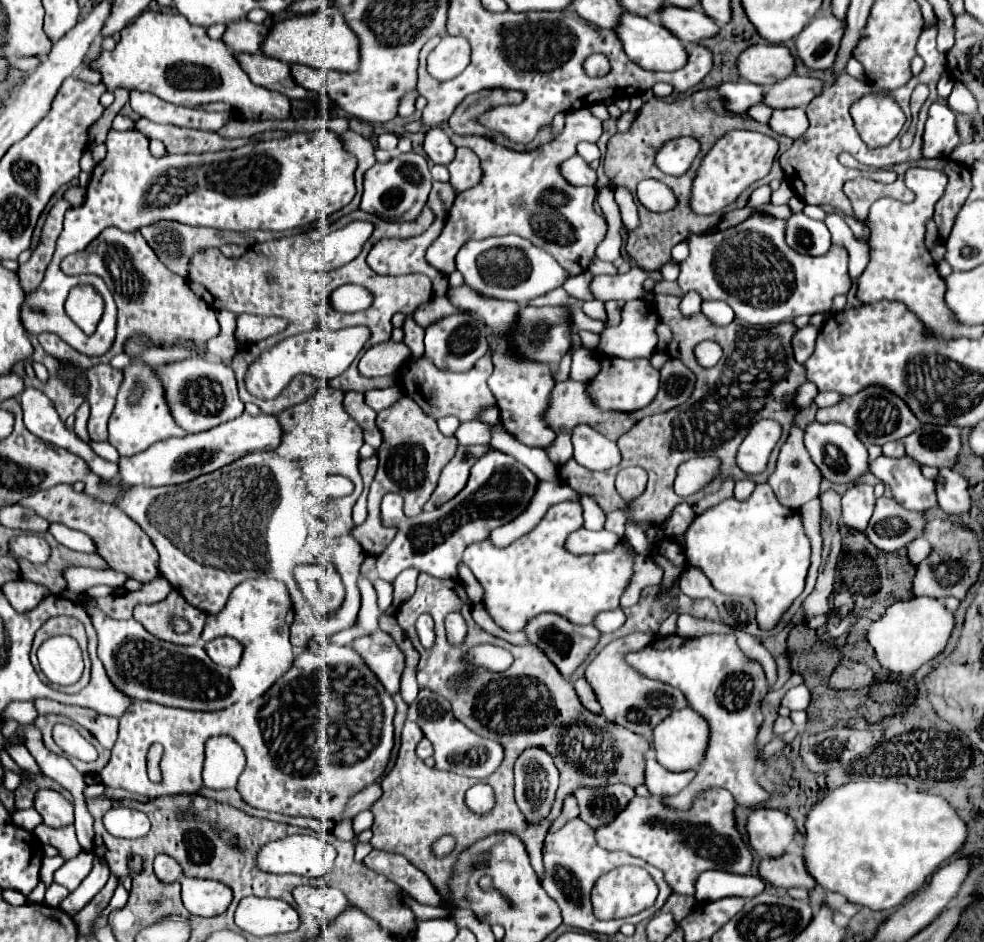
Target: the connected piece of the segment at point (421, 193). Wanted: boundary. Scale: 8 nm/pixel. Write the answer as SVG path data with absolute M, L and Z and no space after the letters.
M407 152L401 156L391 158L389 162L375 164L365 172L363 180L363 200L361 200L361 210L369 214L377 214L383 220L415 220L421 208L427 202L429 190L431 190L431 172L427 166L427 160L415 152Z

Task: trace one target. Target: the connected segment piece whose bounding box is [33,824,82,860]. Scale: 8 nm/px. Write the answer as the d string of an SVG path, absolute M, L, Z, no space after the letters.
M39 824L33 832L35 832L35 836L41 840L42 844L56 847L59 850L59 856L65 860L75 858L82 850L73 824L59 829Z

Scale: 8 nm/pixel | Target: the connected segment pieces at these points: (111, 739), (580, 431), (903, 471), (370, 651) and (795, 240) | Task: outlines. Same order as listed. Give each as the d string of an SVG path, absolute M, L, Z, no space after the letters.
M35 700L35 706L37 706L39 714L53 712L53 714L61 714L61 716L67 716L67 718L79 722L103 744L103 748L113 748L113 744L117 740L119 720L113 716L103 716L103 714L97 714L97 712L93 712L89 708L81 708L81 706L59 704L55 700Z
M577 424L573 428L573 458L589 470L609 470L621 462L621 454L615 442L607 440L587 424Z
M885 458L869 462L869 472L875 474L883 484L889 484L895 500L909 510L927 512L937 506L935 482L923 478L919 464L909 458Z
M375 632L369 636L361 636L351 646L373 670L373 674L377 674L379 682L385 686L389 694L399 692L399 678L403 672L405 656L389 634Z
M791 212L785 220L785 240L789 248L809 256L821 256L831 246L831 234L821 220L813 220L803 212Z

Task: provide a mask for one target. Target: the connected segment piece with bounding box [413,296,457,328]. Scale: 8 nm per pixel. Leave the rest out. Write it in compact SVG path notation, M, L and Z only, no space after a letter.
M435 296L429 302L421 304L421 308L417 308L417 312L413 314L413 320L417 320L417 324L421 324L423 328L427 328L429 324L435 324L437 320L457 314L457 308L445 298L445 296Z

